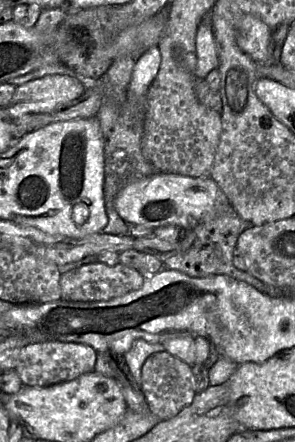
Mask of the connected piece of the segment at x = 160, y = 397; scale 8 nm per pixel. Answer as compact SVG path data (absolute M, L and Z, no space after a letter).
M167 351L154 353L147 358L142 368L139 387L151 413L160 420L167 420L177 415L197 394L192 367Z

